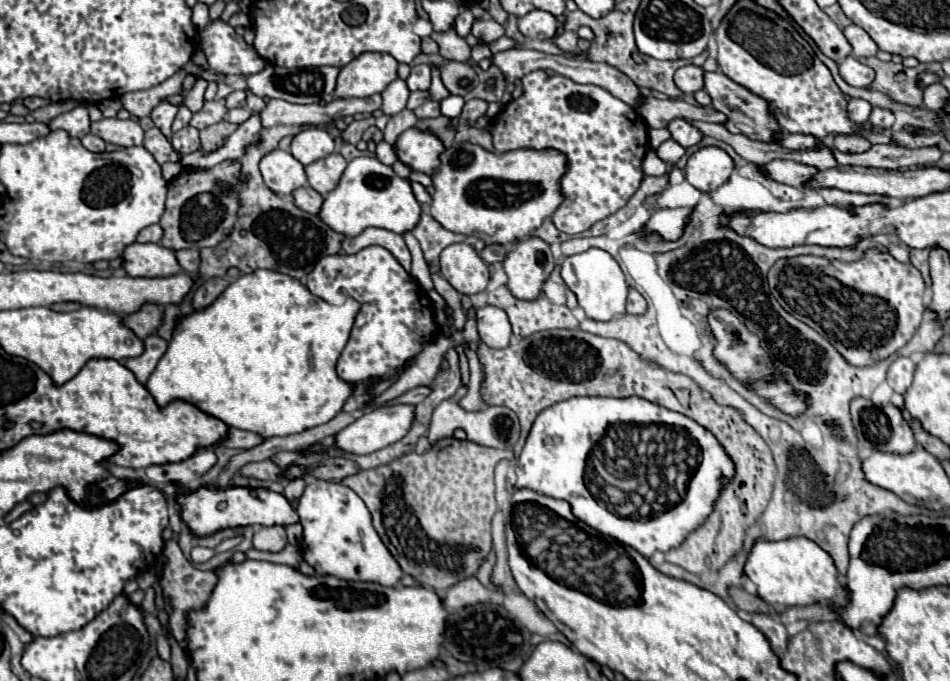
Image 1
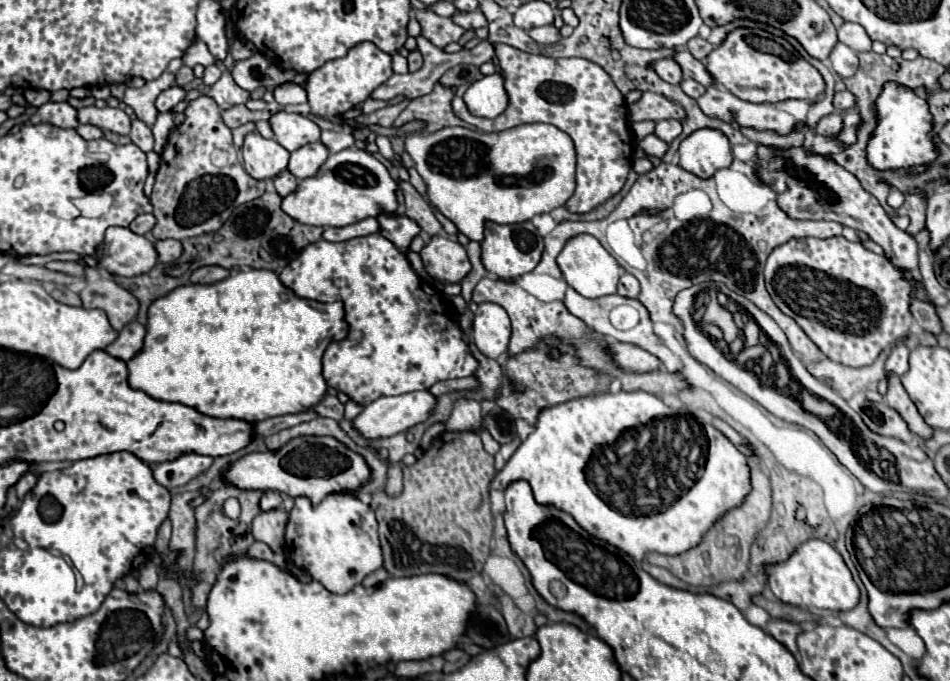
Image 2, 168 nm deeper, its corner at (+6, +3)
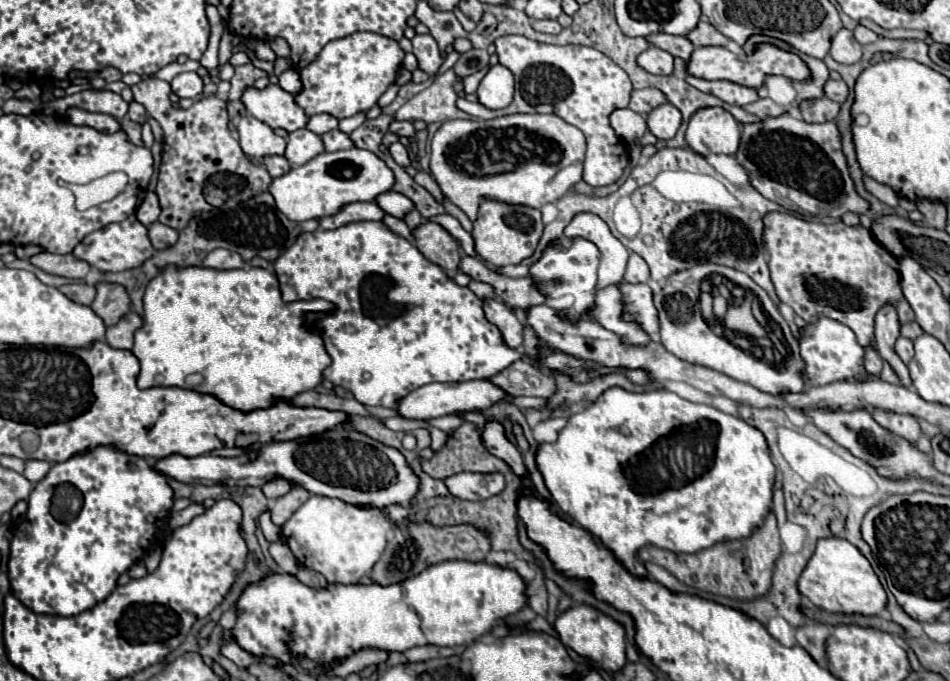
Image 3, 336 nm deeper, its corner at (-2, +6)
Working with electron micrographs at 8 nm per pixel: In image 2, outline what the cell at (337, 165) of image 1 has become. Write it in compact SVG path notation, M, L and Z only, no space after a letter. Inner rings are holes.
M321 142L305 144L295 152L291 152L287 170L295 178L309 178L309 174L317 174L317 170L321 168L321 162L325 162L327 156L329 156L329 150Z

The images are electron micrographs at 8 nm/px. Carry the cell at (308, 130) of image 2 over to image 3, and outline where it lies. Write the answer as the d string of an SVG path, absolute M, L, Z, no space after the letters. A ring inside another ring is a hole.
M269 85L263 91L249 87L245 89L241 101L253 117L273 129L281 127L287 133L293 133L307 127L309 117L305 115L305 111L301 111L301 107L297 107L295 97L283 91L279 85Z

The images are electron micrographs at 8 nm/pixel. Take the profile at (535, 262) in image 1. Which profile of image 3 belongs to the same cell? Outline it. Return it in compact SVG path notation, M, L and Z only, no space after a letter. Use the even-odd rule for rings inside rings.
M485 199L479 207L479 217L473 223L477 255L495 267L519 265L523 259L529 259L537 249L541 235L543 235L541 211L523 205L505 205L499 201Z

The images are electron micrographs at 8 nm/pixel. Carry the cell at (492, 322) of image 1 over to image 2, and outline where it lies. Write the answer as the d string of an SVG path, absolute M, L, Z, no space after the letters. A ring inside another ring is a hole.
M491 302L477 306L473 316L473 342L489 358L499 358L507 352L511 324L507 312Z

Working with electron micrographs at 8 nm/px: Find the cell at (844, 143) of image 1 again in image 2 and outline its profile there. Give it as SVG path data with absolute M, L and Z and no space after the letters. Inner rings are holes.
M833 112L833 114L829 114L829 116L823 116L823 118L817 122L815 132L821 134L821 136L839 134L839 132L841 132L841 114L839 114L839 112Z

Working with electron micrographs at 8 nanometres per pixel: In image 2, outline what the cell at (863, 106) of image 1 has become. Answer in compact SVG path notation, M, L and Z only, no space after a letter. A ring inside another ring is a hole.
M847 90L845 92L835 92L833 96L833 106L837 112L841 110L849 110L853 106L853 94L849 94Z

